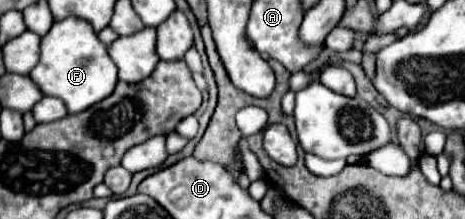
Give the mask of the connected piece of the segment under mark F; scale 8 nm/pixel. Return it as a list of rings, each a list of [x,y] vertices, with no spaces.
[[[76,17],[56,21],[42,37],[40,63],[30,71],[30,75],[44,95],[62,99],[70,115],[84,111],[100,99],[106,99],[118,81],[116,65],[108,55],[108,45],[100,43],[98,33],[92,31],[88,21]]]

